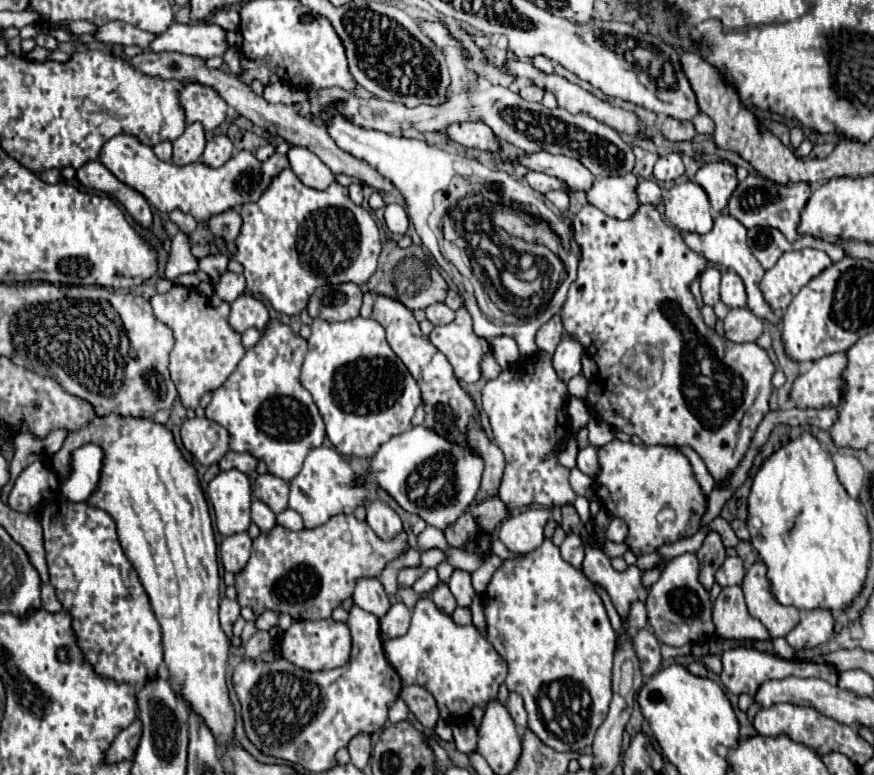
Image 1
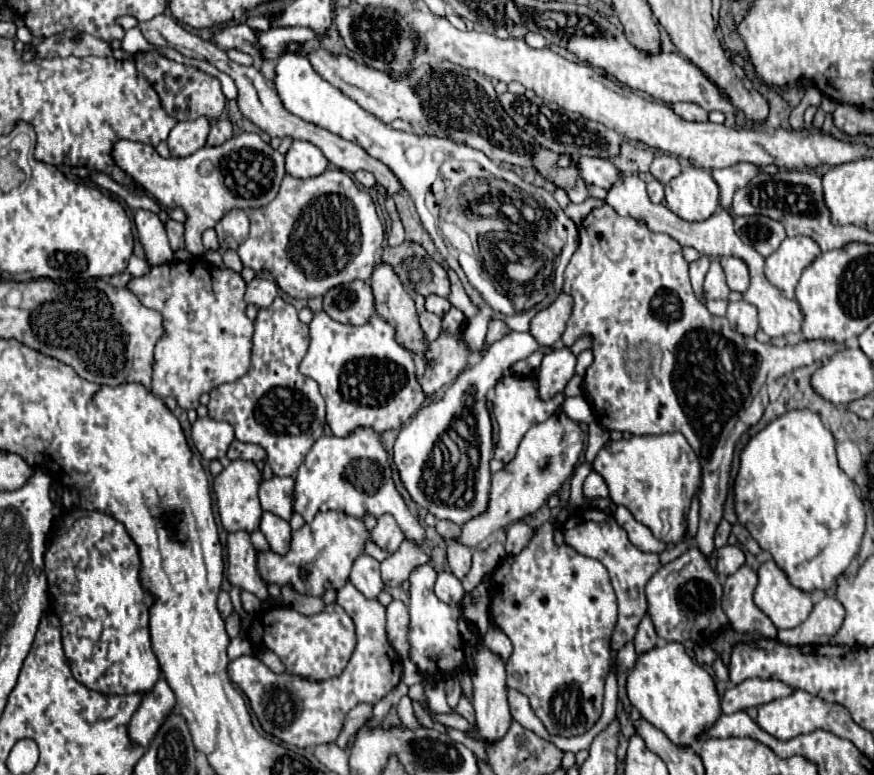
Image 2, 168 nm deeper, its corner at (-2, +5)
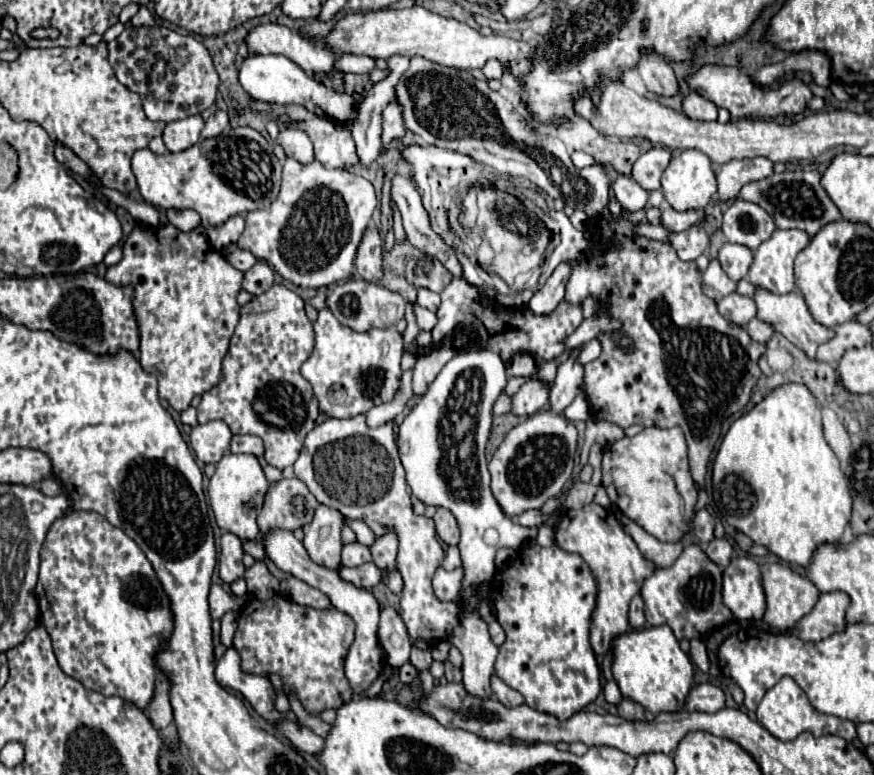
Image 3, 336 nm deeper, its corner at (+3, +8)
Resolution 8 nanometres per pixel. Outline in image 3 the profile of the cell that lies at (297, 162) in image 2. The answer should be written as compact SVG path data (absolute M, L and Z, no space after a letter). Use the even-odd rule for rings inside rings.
M285 128L285 130L281 130L275 142L283 146L283 150L285 150L285 154L289 158L299 160L301 164L309 164L309 162L315 160L313 144L311 144L307 132L299 130L299 128Z

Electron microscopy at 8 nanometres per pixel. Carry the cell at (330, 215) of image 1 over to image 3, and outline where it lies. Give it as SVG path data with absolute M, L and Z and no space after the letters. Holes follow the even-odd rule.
M287 158L277 200L269 208L245 216L247 224L237 246L265 260L295 286L331 286L351 276L357 246L375 206L375 188L363 176L347 170L327 170L317 160L301 164Z

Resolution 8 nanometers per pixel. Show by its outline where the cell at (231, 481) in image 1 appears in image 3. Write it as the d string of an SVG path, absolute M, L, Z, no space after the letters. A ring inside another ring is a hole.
M225 454L217 464L217 472L209 480L209 500L217 518L217 526L239 536L241 540L255 540L259 536L257 516L267 490L269 482L253 454Z

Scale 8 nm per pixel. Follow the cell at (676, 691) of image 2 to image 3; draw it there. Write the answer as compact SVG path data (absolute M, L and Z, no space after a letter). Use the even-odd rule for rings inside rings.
M647 626L619 634L611 642L613 678L619 680L621 694L639 702L653 714L677 712L693 686L693 664L679 648L677 638L669 626Z

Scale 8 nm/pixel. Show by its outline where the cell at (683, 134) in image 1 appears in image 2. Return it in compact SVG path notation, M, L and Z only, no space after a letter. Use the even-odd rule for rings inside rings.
M674 103L672 109L678 117L682 117L686 121L700 121L700 123L708 121L708 113L704 113L704 109L694 103Z

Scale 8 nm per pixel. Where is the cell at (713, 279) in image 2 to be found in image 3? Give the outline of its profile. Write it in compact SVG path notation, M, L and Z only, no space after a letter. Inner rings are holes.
M711 260L703 274L703 292L709 298L713 298L715 302L719 302L723 296L735 292L735 288L737 288L737 282L729 280L729 276L721 268L719 260Z

